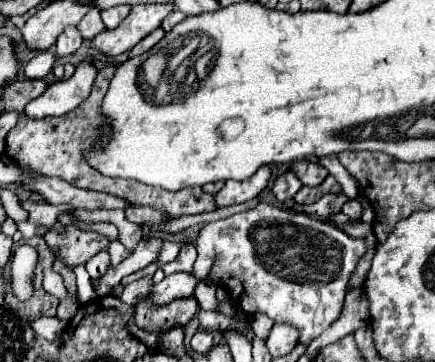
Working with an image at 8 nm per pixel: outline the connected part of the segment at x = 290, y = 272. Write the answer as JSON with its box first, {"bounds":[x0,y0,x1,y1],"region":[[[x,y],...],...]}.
{"bounds":[194,202,366,344],"region":[[[264,202],[246,212],[206,224],[198,234],[196,248],[198,260],[194,264],[194,276],[198,280],[210,280],[218,286],[226,286],[232,294],[234,306],[246,316],[264,312],[274,322],[292,324],[298,328],[300,342],[304,344],[310,344],[340,316],[350,274],[366,252],[364,240],[346,236],[330,222],[322,222],[306,214],[296,214],[292,210],[280,210]]]}

